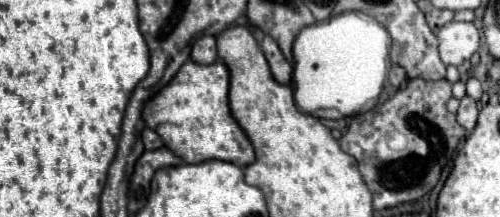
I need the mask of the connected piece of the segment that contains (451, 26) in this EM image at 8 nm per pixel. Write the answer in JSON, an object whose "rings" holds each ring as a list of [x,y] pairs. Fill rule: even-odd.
{"rings":[[[453,20],[453,22],[445,24],[439,30],[437,38],[439,38],[439,54],[441,54],[441,60],[445,64],[451,64],[451,66],[459,66],[463,60],[469,60],[477,52],[477,48],[479,48],[479,30],[477,30],[477,26],[473,22],[455,22]]]}

